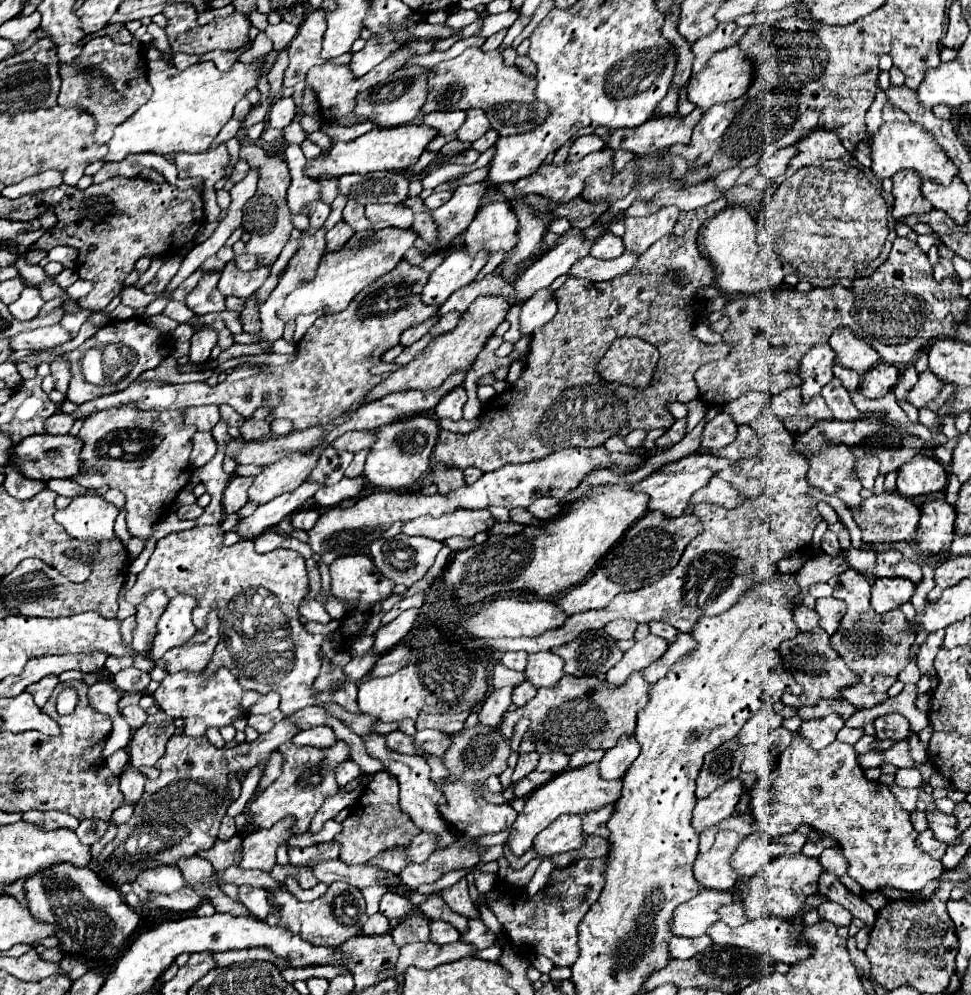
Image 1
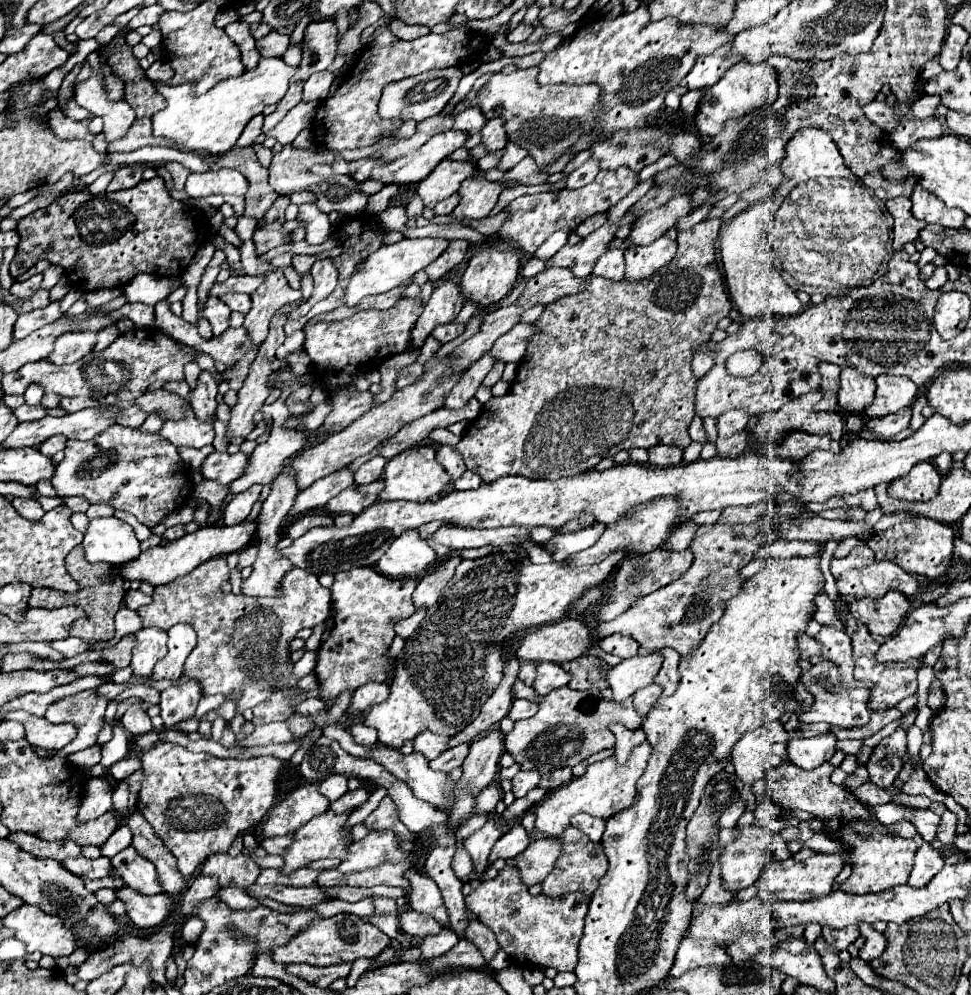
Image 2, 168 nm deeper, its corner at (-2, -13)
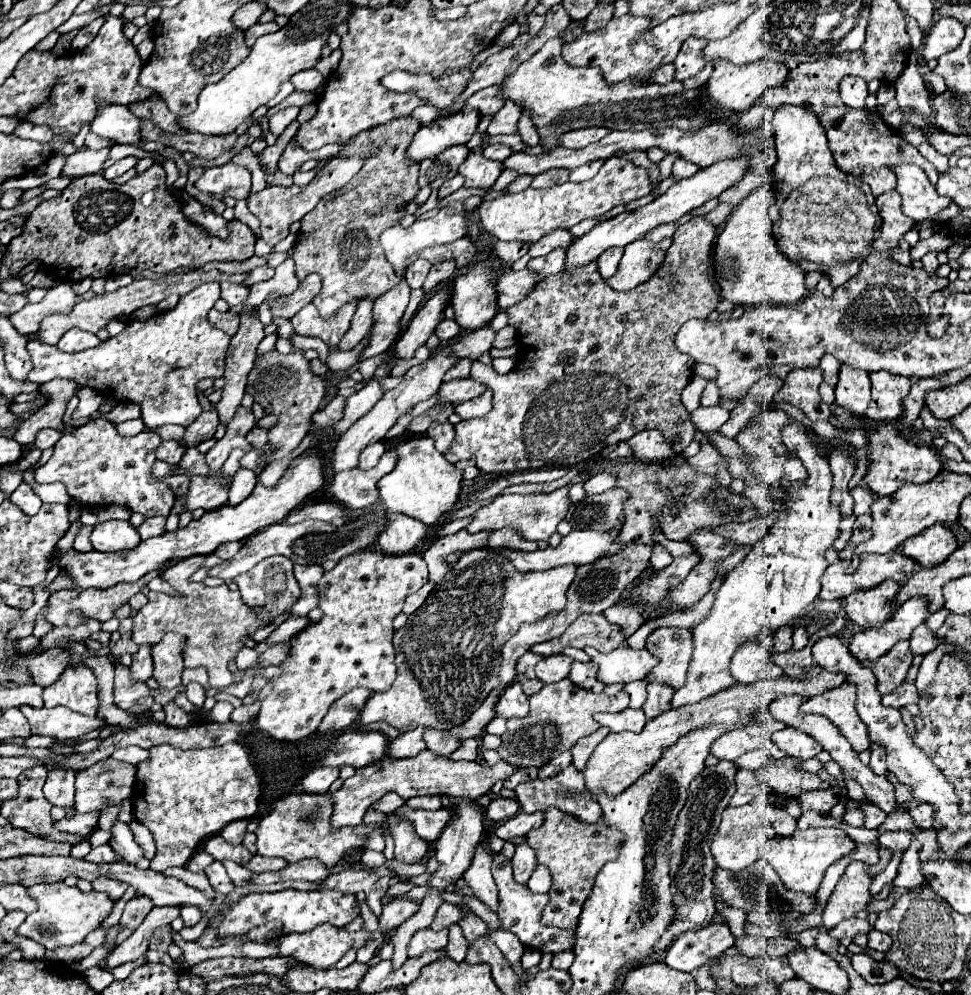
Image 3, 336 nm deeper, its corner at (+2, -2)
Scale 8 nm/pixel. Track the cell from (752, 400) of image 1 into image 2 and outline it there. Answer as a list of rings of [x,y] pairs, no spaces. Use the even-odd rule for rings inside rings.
[[[728,411],[724,415],[720,415],[716,419],[716,427],[718,427],[718,437],[730,437],[738,431],[742,431],[748,423],[748,413],[744,411]]]

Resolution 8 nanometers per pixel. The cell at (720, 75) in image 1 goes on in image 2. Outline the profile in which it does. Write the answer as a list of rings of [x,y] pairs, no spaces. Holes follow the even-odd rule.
[[[740,61],[734,67],[730,67],[716,85],[708,87],[696,113],[698,131],[702,133],[702,137],[714,137],[718,135],[718,131],[722,131],[728,119],[732,121],[740,119],[742,115],[772,103],[776,97],[778,97],[778,73],[774,71],[774,67],[768,63],[752,65],[752,63]]]

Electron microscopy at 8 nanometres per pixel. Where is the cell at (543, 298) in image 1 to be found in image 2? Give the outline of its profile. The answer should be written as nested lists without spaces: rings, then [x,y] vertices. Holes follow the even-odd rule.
[[[518,323],[518,327],[512,327],[506,335],[502,335],[502,339],[498,339],[494,343],[494,347],[492,347],[494,361],[514,361],[514,363],[518,363],[526,353],[528,337],[532,333],[534,333],[534,327],[526,325],[526,323]]]

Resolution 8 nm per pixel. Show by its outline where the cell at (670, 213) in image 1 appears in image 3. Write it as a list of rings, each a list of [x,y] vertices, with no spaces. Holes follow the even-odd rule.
[[[642,238],[624,248],[624,256],[618,266],[618,272],[606,282],[614,290],[630,290],[646,282],[662,264],[662,260],[664,260],[664,250],[658,250],[656,242]]]

